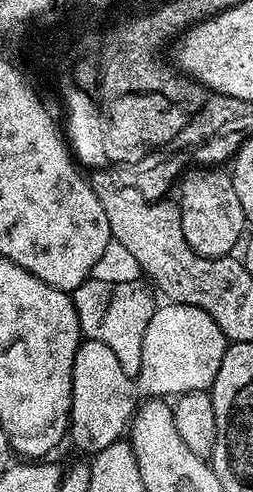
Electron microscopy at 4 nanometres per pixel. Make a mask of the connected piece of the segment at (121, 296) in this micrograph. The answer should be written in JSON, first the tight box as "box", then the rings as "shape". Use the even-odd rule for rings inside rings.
{"box":[71,277,158,372],"shape":[[[92,277],[77,290],[71,291],[72,303],[78,312],[81,335],[90,340],[102,340],[102,344],[110,347],[114,356],[118,356],[118,360],[130,372],[139,371],[142,364],[142,338],[152,314],[158,307],[158,302],[152,299],[151,293],[153,294],[153,291],[140,280],[110,284],[109,281]]]}

